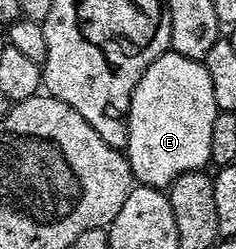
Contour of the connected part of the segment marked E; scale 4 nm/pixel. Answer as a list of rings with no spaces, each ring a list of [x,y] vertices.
[[[167,52],[152,60],[144,76],[140,76],[130,97],[128,136],[124,139],[126,146],[124,155],[131,166],[133,181],[157,190],[166,190],[182,174],[202,170],[210,162],[212,124],[218,113],[220,111],[216,104],[216,96],[212,92],[212,80],[199,59]]]

